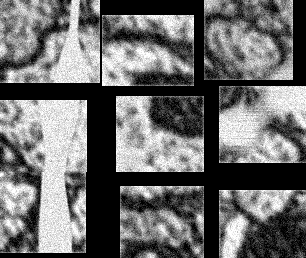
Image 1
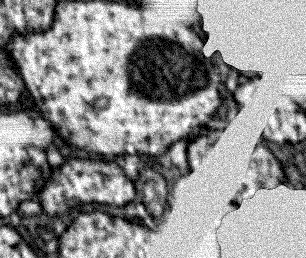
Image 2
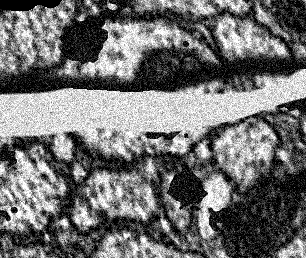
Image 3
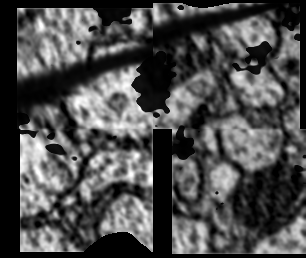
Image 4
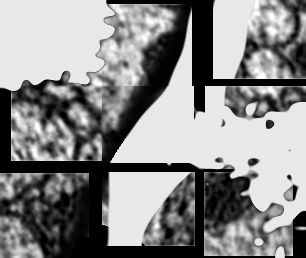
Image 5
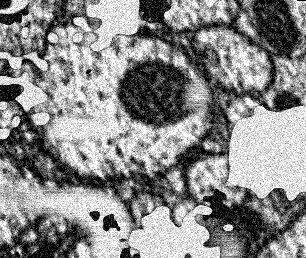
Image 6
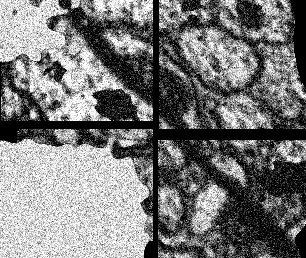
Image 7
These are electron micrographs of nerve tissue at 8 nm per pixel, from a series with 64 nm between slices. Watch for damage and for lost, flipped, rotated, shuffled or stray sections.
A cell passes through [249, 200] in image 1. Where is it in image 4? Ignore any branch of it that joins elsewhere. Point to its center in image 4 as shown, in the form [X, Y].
[255, 142]

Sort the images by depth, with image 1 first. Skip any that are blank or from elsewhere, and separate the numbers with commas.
1, 7, 3, 2, 4, 6, 5

